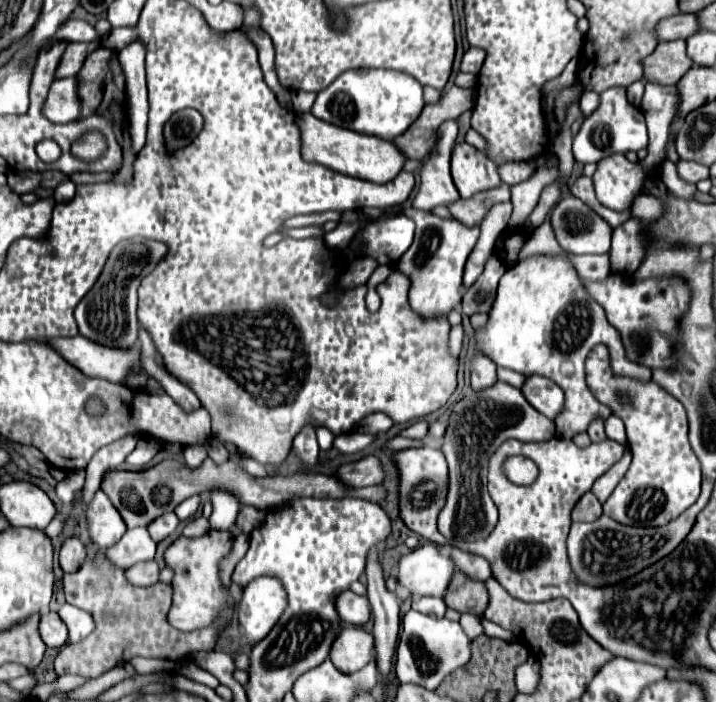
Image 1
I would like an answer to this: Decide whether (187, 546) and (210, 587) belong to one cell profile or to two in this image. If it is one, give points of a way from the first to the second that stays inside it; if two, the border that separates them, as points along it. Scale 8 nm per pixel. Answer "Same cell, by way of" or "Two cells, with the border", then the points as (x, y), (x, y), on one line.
Same cell, by way of (205, 564)

